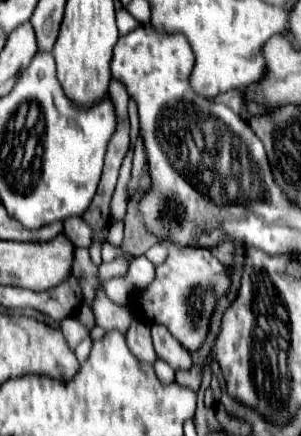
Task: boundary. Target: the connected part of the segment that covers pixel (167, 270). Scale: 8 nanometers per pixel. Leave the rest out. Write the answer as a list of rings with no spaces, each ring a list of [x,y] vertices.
[[[169,243],[169,257],[157,267],[157,277],[145,293],[139,293],[133,301],[135,313],[149,323],[163,323],[189,351],[201,347],[209,315],[219,299],[229,287],[229,279],[223,265],[203,247],[197,245],[177,245]]]

